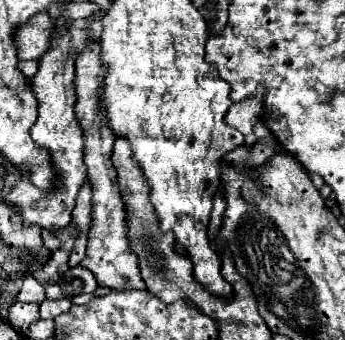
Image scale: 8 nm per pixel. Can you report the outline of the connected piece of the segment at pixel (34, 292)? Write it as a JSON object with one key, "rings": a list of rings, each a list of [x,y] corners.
{"rings":[[[26,275],[24,277],[24,285],[18,293],[18,301],[28,301],[28,303],[40,303],[44,301],[46,295],[44,295],[44,285],[36,281],[36,277],[32,275]]]}

